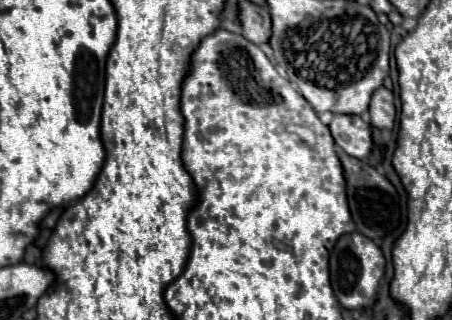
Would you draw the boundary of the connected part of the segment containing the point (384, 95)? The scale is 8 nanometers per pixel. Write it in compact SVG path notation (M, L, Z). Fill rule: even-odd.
M385 87L377 89L373 99L371 99L369 113L371 113L371 125L373 127L389 129L391 131L393 125L395 125L395 117L397 117L393 93L389 89L385 89Z

